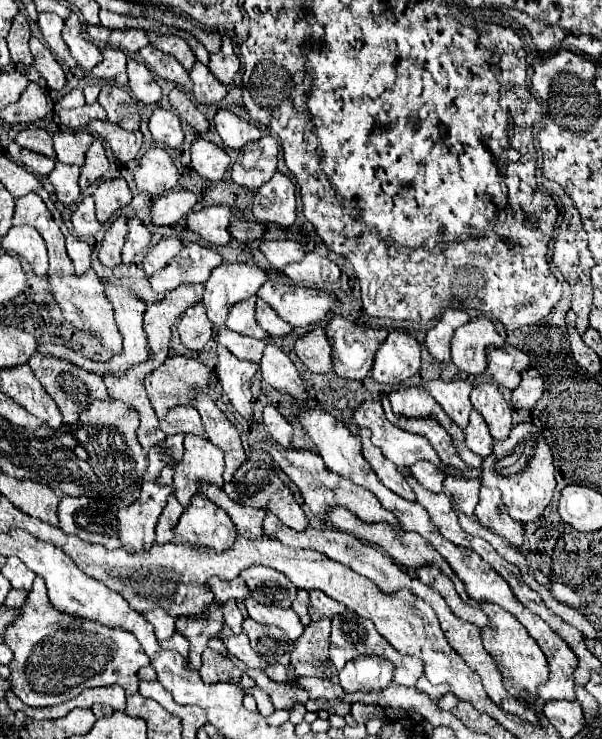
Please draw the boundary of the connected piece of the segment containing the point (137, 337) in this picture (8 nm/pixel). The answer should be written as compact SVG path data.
M105 285L105 293L107 293L107 297L109 297L109 301L113 303L113 307L115 307L115 321L117 321L117 327L119 327L119 331L123 331L123 353L121 355L115 355L113 357L113 361L109 361L109 363L93 363L93 361L89 361L89 359L85 359L83 355L77 355L77 353L73 353L71 349L67 349L67 347L61 347L61 345L47 345L47 343L41 343L39 345L39 349L37 351L45 351L45 353L53 353L53 355L57 355L57 357L69 357L69 361L73 361L75 365L81 365L83 369L89 369L89 371L93 371L93 373L105 373L105 369L127 369L129 365L133 365L133 363L141 363L141 361L145 361L145 357L149 357L149 349L147 349L147 345L145 345L145 329L143 329L143 313L145 313L145 303L141 301L141 299L137 299L127 287L121 287L121 285Z

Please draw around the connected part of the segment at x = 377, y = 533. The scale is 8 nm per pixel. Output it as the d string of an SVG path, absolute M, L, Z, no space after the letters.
M335 507L333 511L329 511L329 513L327 513L327 519L329 519L329 523L331 523L335 529L339 529L339 531L347 531L347 533L355 535L357 539L361 539L361 541L365 541L365 543L369 543L369 545L381 547L381 551L385 551L385 553L387 553L397 565L403 565L403 567L407 567L409 571L415 571L417 567L421 567L421 565L425 565L425 563L437 563L439 569L441 569L441 571L443 571L443 573L455 583L457 593L459 593L465 601L469 601L471 605L479 605L477 601L473 601L473 599L467 597L467 593L465 593L465 585L463 585L463 583L459 581L459 577L453 573L453 569L449 567L449 563L447 563L447 561L435 551L435 547L433 547L427 539L423 539L419 533L397 529L397 527L385 523L385 521L381 521L381 523L365 523L365 521L361 521L359 517L355 517L353 513L349 513L347 509L343 509L343 507Z

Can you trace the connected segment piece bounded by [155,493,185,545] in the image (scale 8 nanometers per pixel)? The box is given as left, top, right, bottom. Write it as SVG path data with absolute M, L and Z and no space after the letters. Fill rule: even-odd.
M171 493L167 499L167 505L165 505L165 509L157 521L157 527L155 527L155 543L157 545L165 545L173 539L173 529L179 523L179 517L183 511L185 511L185 507Z

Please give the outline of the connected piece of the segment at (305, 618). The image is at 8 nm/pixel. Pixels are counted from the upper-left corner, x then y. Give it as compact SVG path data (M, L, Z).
M297 591L297 599L291 603L291 609L299 615L299 619L301 619L303 625L309 625L309 621L311 621L311 617L307 613L307 605L309 605L307 599L309 599L307 591Z

